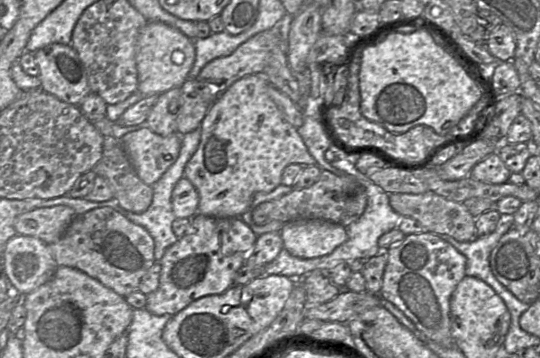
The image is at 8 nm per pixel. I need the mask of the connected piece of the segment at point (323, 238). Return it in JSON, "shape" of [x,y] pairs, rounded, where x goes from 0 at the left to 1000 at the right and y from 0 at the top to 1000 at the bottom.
{"shape":[[[546,615],[519,645],[524,690],[541,712],[578,723],[609,712],[643,670],[641,634],[596,615]]]}

